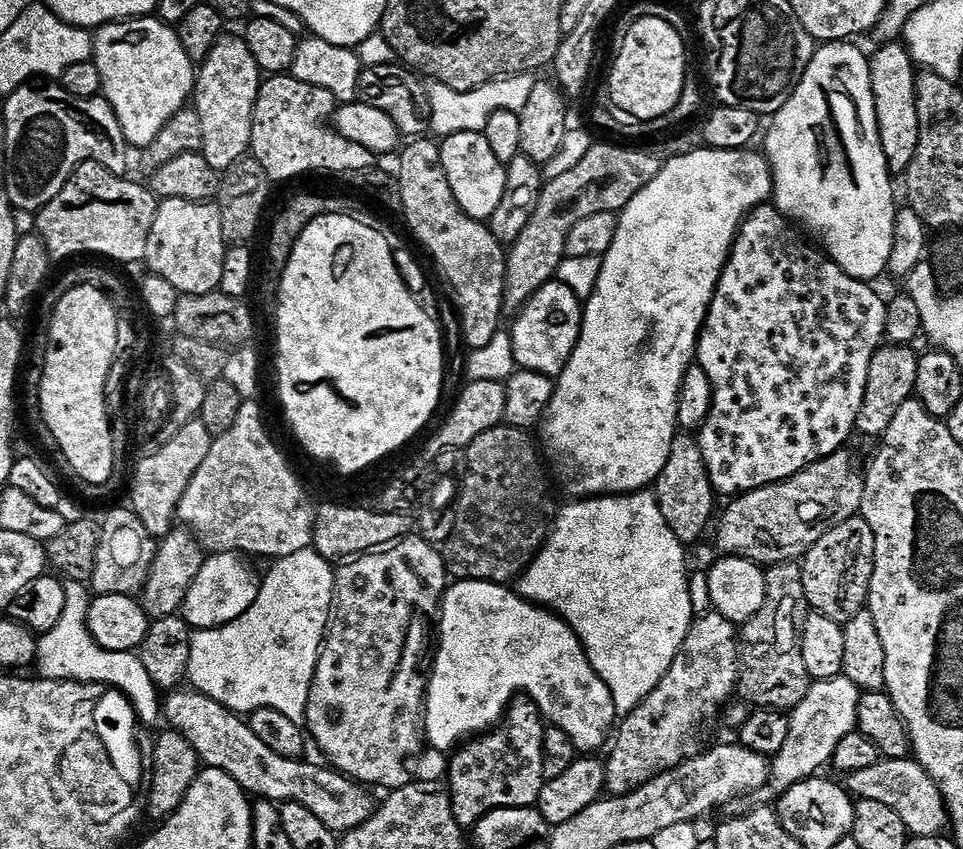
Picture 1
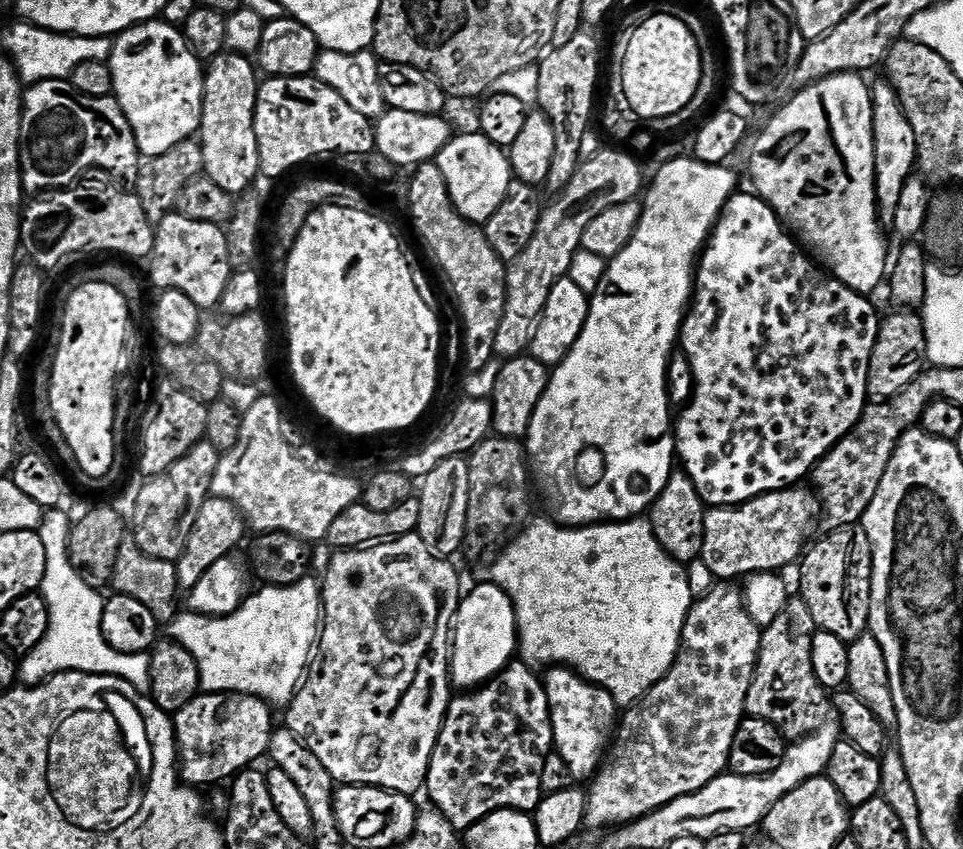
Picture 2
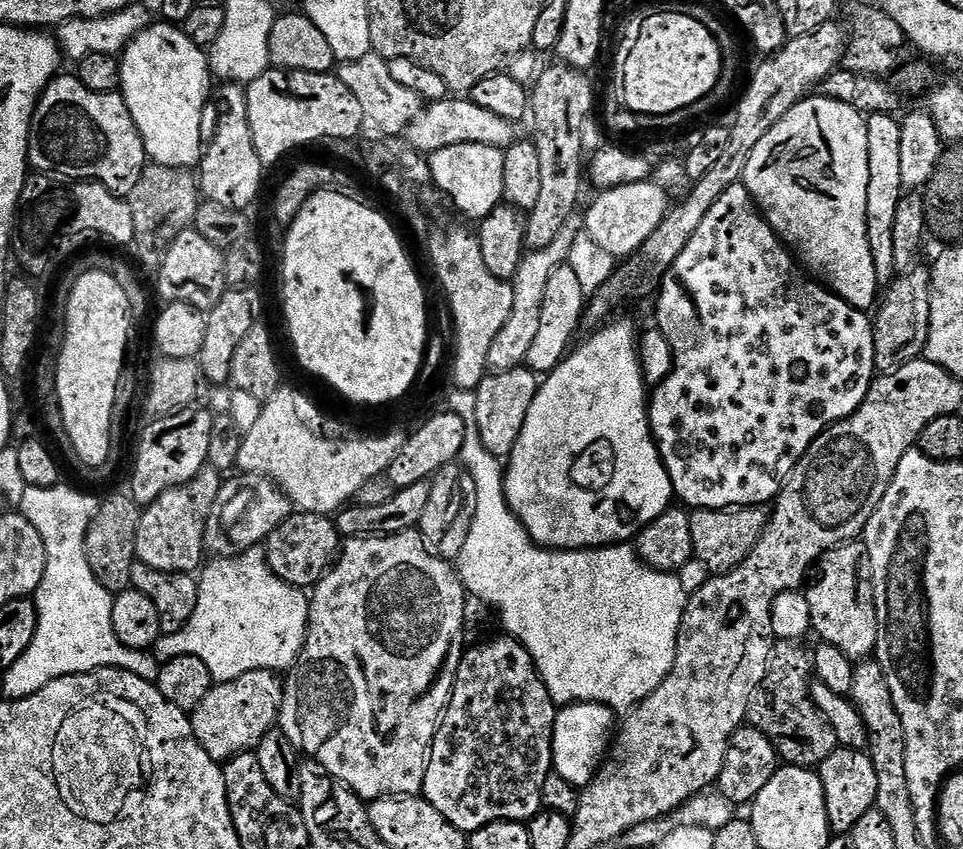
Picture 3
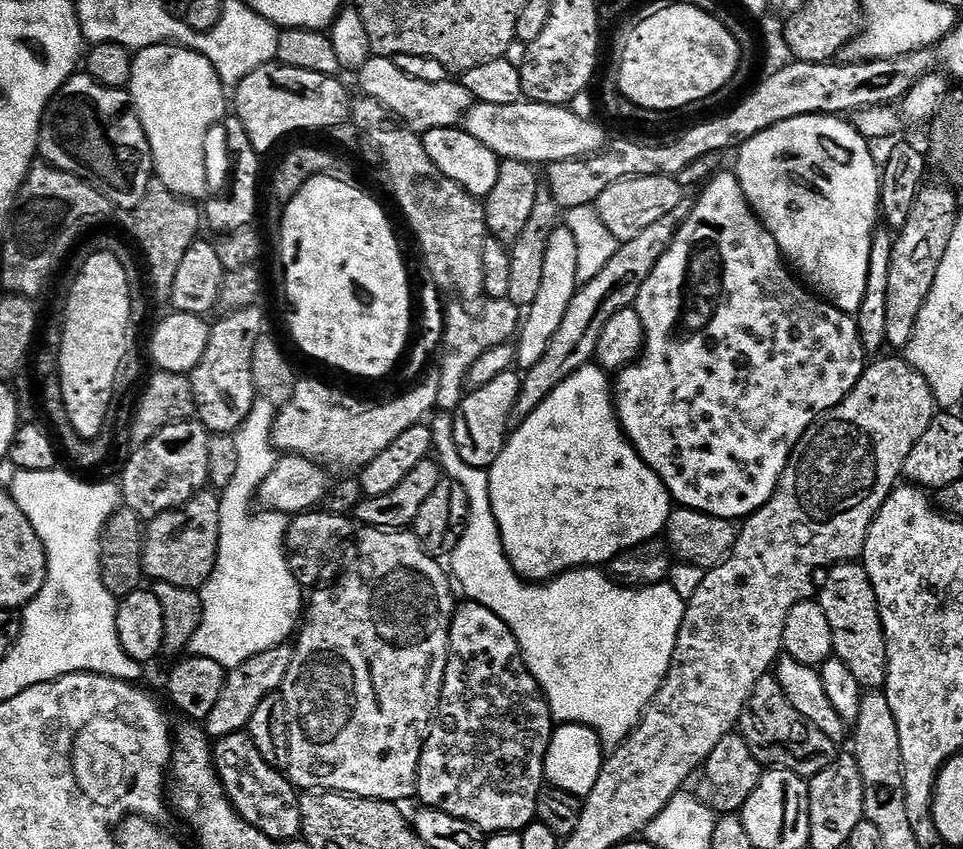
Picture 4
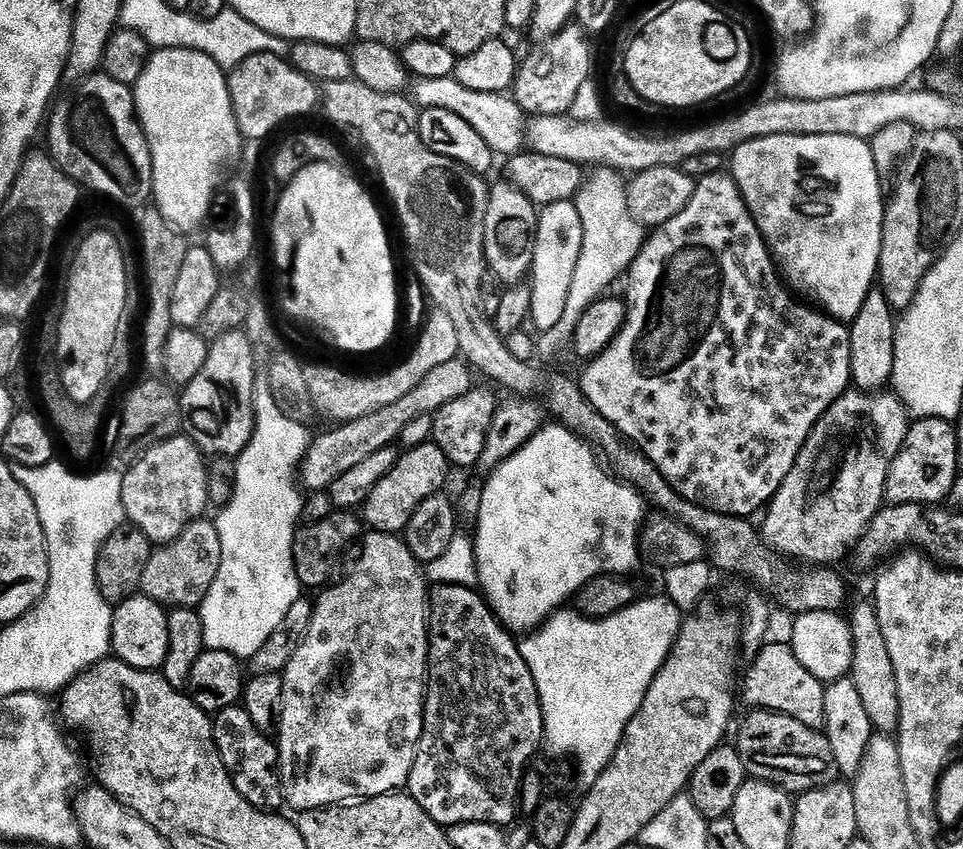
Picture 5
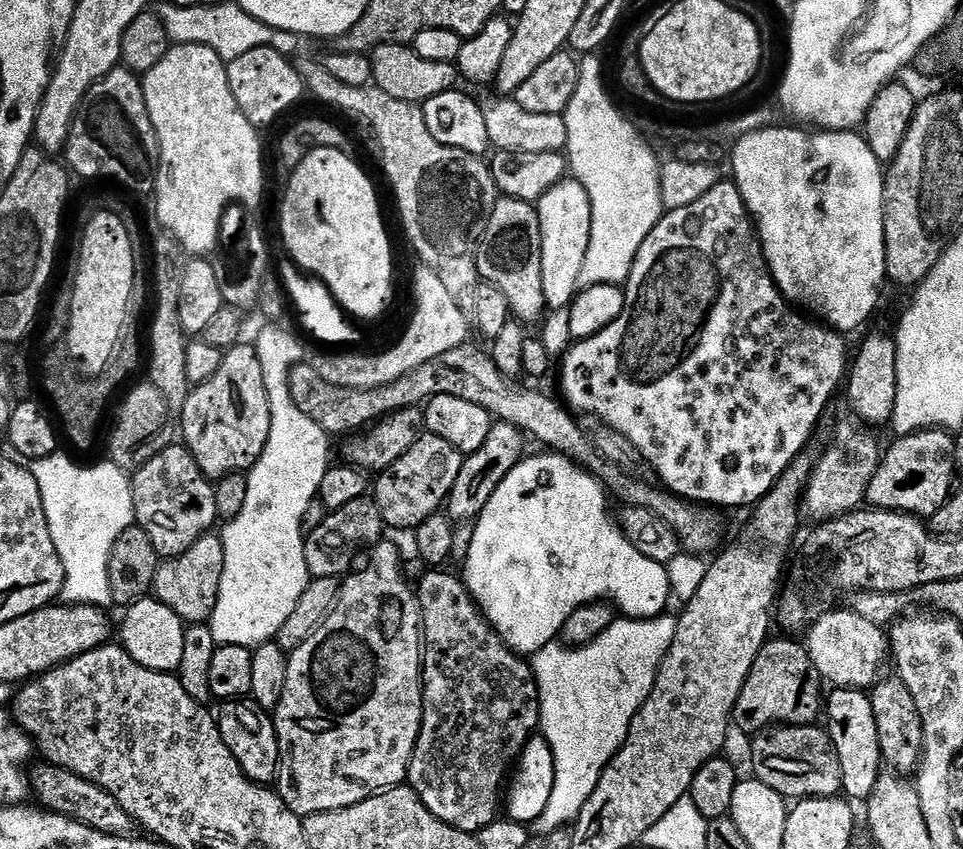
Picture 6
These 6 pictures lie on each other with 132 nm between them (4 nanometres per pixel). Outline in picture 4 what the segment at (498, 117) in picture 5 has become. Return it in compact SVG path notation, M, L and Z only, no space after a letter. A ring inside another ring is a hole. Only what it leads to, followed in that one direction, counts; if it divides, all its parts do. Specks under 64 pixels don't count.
M373 56L362 66L358 73L360 88L369 100L377 100L387 112L403 122L417 134L423 134L435 128L454 128L463 121L474 101L462 82L449 78L442 82L421 82L402 74L395 59L386 56Z

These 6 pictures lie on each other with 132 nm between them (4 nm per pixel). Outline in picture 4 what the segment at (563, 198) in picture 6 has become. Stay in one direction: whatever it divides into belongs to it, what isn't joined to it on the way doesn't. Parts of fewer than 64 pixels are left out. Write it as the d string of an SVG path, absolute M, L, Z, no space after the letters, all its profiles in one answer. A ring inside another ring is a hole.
M566 226L558 227L550 234L550 246L546 246L546 263L542 273L542 286L538 290L538 298L526 310L526 319L518 329L518 341L515 345L515 363L527 370L535 366L538 358L546 354L546 346L550 346L550 338L554 338L554 330L562 326L562 318L566 314L566 306L570 306L570 298L574 298L578 278L578 242L574 242L574 234Z

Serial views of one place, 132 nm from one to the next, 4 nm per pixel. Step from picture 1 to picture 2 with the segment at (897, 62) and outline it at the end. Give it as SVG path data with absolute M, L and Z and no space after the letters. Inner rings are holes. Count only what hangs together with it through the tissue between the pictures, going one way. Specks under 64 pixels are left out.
M880 78L875 85L871 85L872 93L872 129L874 130L874 170L876 171L876 207L880 217L880 223L884 226L891 226L894 222L894 210L898 210L898 201L902 195L902 190L906 182L917 171L916 162L916 139L914 129L910 127L910 118L902 110L898 102L898 94L888 83L887 79Z

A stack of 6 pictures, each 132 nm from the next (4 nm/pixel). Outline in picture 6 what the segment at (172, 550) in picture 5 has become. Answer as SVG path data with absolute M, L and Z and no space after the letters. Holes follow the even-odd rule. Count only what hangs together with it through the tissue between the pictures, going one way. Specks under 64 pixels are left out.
M209 534L198 538L186 554L169 556L158 566L152 583L155 599L161 600L178 618L189 624L208 624L218 602L218 590L222 586L222 570L226 566L224 541L219 535Z

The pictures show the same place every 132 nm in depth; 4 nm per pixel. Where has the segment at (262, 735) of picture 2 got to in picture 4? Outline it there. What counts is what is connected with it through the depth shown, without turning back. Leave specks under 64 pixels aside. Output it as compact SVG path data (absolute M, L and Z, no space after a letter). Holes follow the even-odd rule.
M285 642L262 654L254 654L254 658L246 658L246 662L231 669L227 673L218 703L215 704L214 710L210 710L206 721L206 731L209 737L219 738L245 731L250 718L254 718L254 710L258 710L262 698L266 698L271 692L279 692L283 689L284 679L290 670L290 662L294 662L295 653L295 647Z

